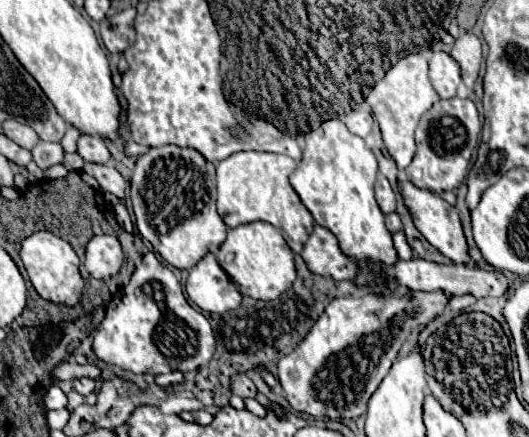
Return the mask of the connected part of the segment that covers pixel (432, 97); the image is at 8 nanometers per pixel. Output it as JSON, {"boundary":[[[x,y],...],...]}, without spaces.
{"boundary":[[[408,55],[400,59],[396,65],[388,69],[384,79],[380,79],[370,95],[366,97],[374,117],[380,123],[382,139],[384,145],[390,153],[390,157],[396,161],[398,169],[406,169],[416,153],[416,143],[414,143],[414,131],[420,121],[420,117],[438,101],[438,93],[432,89],[430,79],[428,79],[428,63],[422,55]]]}

